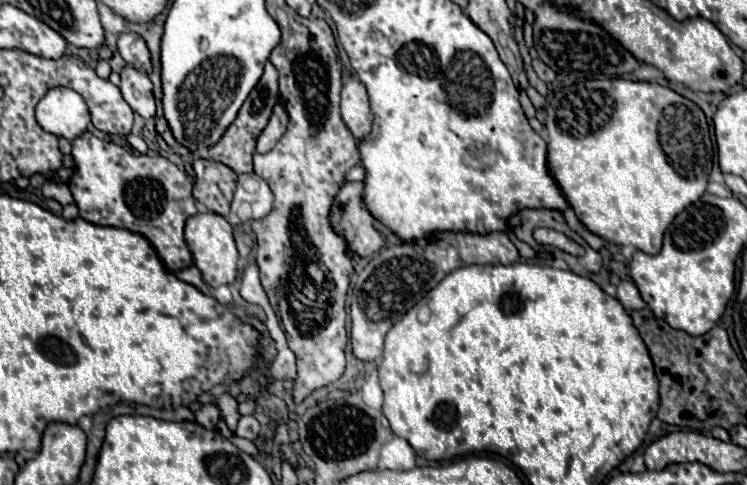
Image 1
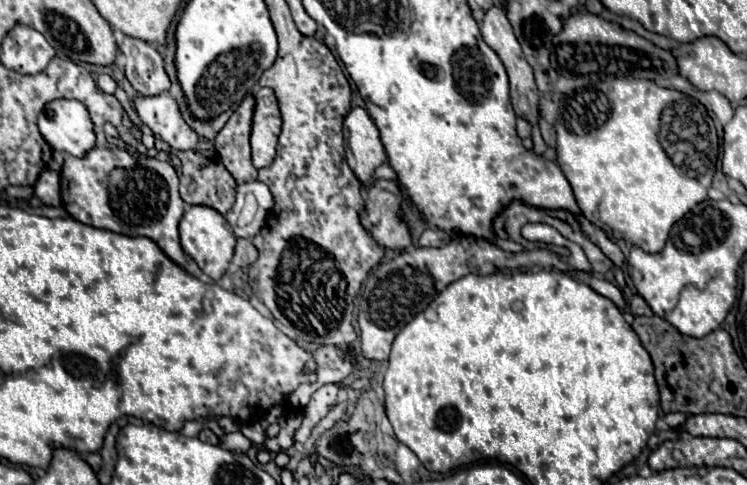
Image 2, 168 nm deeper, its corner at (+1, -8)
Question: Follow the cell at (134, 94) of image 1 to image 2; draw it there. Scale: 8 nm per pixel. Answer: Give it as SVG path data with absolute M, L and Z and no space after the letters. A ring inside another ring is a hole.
M163 94L163 96L139 96L137 100L133 100L135 112L141 118L141 122L145 126L149 126L153 130L153 134L157 134L161 140L165 140L171 148L179 148L179 150L195 150L201 156L213 160L217 156L215 146L211 140L201 138L181 116L181 108L175 102L175 98L171 94Z

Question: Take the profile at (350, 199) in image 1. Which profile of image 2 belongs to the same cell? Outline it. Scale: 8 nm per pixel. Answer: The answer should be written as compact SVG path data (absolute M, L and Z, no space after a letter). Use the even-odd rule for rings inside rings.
M393 178L393 180L387 180L385 186L375 186L371 188L371 196L375 202L367 202L367 216L361 216L363 220L363 226L375 236L375 240L385 246L385 248L391 248L391 250L401 250L405 246L411 244L411 228L407 226L407 222L399 216L401 212L401 202L397 202L397 198L403 198L403 188L399 186L399 182Z

